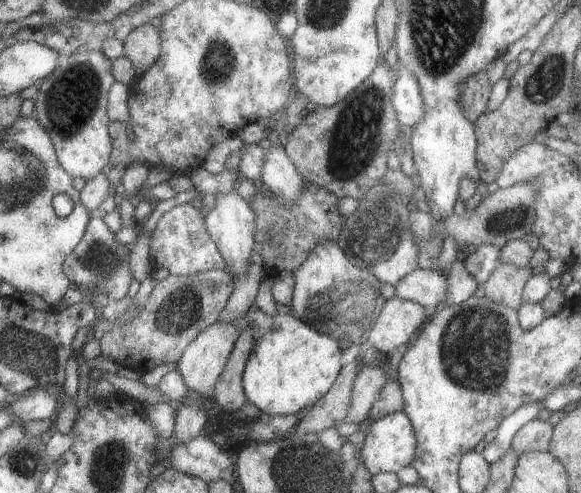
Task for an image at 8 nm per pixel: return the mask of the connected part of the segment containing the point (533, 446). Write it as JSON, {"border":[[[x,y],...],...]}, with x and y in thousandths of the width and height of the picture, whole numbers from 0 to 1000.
{"border":[[[921,846],[917,854],[904,858],[886,878],[886,886],[880,895],[880,911],[890,915],[893,923],[910,919],[910,915],[941,915],[945,899],[948,899],[948,882],[952,882],[948,858]]]}

